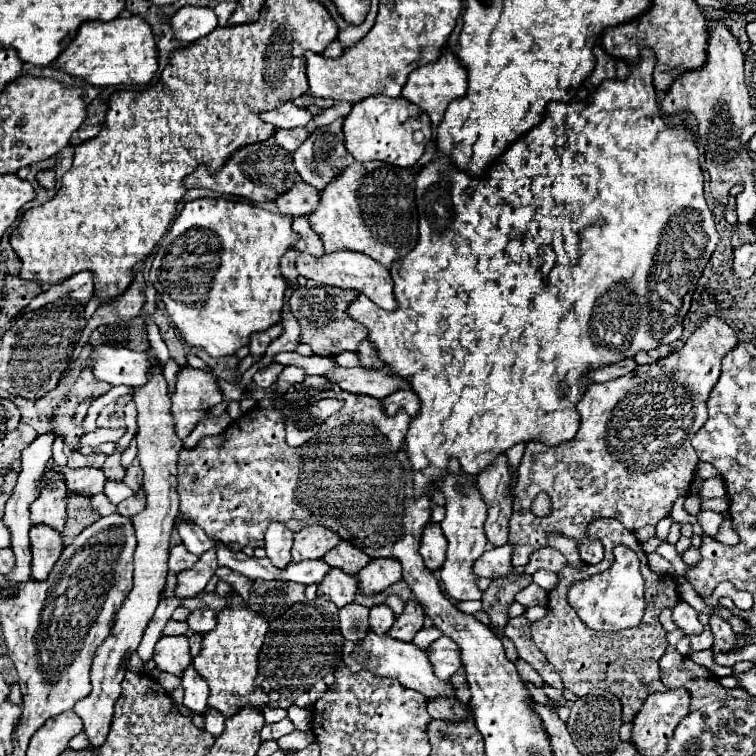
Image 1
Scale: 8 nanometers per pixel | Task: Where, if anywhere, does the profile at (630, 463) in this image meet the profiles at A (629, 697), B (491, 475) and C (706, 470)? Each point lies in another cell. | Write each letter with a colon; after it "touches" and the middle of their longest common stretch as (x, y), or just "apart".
A: touches (600, 541)
B: touches (512, 511)
C: touches (695, 469)

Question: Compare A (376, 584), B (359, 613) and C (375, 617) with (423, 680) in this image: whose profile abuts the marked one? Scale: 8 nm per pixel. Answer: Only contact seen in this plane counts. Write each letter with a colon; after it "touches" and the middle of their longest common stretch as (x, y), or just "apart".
A: apart
B: touches (357, 639)
C: touches (377, 633)

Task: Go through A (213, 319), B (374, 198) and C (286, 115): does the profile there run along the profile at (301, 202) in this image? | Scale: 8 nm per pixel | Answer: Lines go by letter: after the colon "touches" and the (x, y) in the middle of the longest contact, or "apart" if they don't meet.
A: touches (285, 214)
B: touches (315, 205)
C: apart

